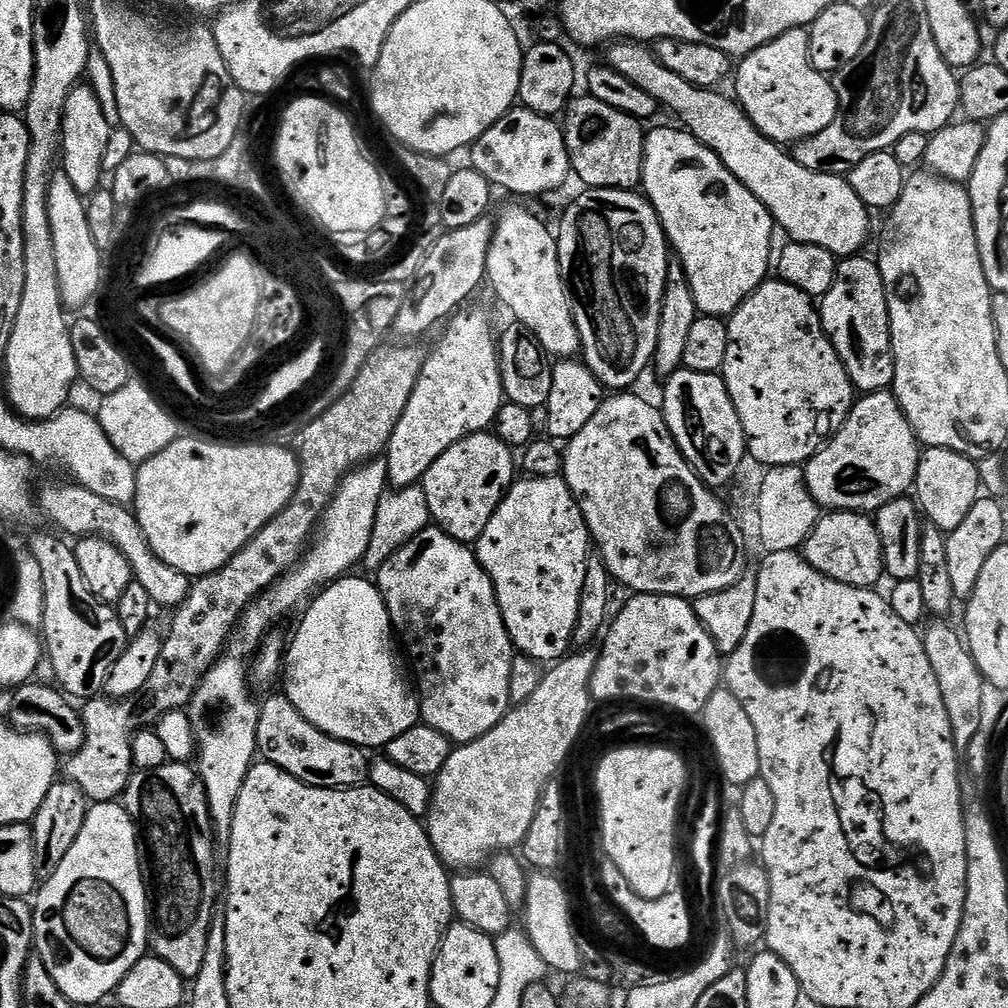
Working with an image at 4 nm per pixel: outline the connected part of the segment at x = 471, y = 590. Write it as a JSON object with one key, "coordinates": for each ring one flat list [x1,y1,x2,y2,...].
{"coordinates":[[429,526,423,528,413,540,403,544,375,573,374,580,380,589,380,593,384,595,384,605,388,607,395,635,398,637,399,643,400,640,404,643,404,648,408,651,409,658,412,659,412,668,416,671,417,689,415,688,415,691,418,693,420,702,420,720,434,730,441,732,447,740,451,740,456,746,474,742,478,738,482,738,482,734,494,730,494,726,498,726,498,722,502,722,504,715,510,711,512,704,510,698,510,666,512,665,514,649,496,601,494,586,488,575,484,573,484,567,476,559,475,551,465,541,447,536,439,526]]}

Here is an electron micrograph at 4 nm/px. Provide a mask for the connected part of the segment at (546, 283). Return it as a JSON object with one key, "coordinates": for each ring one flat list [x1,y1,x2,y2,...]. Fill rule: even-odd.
{"coordinates":[[508,208,500,217,495,217,492,240,488,243,486,254,486,284,496,291,496,296,512,311,517,325,527,328,540,347,552,358,572,358,580,352,580,335,570,310,568,290,564,287,560,255,556,245,556,236,535,216,524,208]]}

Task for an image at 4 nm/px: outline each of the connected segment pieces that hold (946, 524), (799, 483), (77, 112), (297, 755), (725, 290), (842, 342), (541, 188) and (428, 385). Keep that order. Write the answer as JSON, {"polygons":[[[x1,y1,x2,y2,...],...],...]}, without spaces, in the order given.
{"polygons":[[[924,448,920,453,920,465,914,485,914,499,927,523,947,534,970,514,970,506,981,499,982,485,977,461,945,448]],[[801,465,774,467,766,472,758,500,758,513,761,537,768,554,793,552,803,545,820,519,822,510,809,494]],[[84,82,77,84,72,89,69,97,66,98,64,117,60,127,60,146,62,149,62,170,66,174,66,178,70,178,70,183,74,185,74,190,78,190,78,194,82,197,91,196,93,192,101,187,102,181,100,179,105,175,102,170,102,153,106,150,106,142,110,142,112,129,106,122,106,117,104,117,102,106,99,104,95,90]],[[283,694,272,696,260,704,256,746,265,761,319,788,355,788,368,778,369,753,356,744,334,738,318,730]],[[656,128,653,132,651,129,645,135,642,192,660,219,675,259,685,270,697,313,727,318,759,284,769,279,770,261,774,256,774,221,766,206,726,170,720,157,698,142,691,132,676,128]],[[864,254,841,259,836,265,834,286,830,286,828,293,819,301,818,311,820,313,820,321,824,327,824,333,830,338,834,350,839,354,845,370,848,371,853,389,859,390,864,394,891,389,892,379,894,378,892,339,890,338,888,303,886,302,879,263,875,259,867,260]],[[514,106,505,116,498,118,482,138,470,149,471,167,476,168,497,189,505,188,516,196,544,196,556,192,568,176,573,175,564,129,555,119,534,114,534,110]],[[480,308,464,311,457,311,447,321,443,329,444,337,437,342,436,349,429,356,423,357,420,377,410,394,410,402,406,402,406,410,402,418,398,418,398,426,394,426,394,434,386,449,388,483,393,489,420,484,430,466,434,466,434,462,438,462,438,458,442,458,450,446,462,438,473,436,475,432,491,429,495,425,498,410,506,403,504,383,500,377,498,336,492,333,492,320]]]}

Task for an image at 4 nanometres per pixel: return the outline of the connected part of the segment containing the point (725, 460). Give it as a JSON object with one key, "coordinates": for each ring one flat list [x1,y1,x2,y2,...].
{"coordinates":[[682,367,663,381,662,411,670,434,680,447,698,478,713,490,736,480,739,464,746,455,742,422,734,410,734,402,724,385,723,375,711,372,698,374]]}

